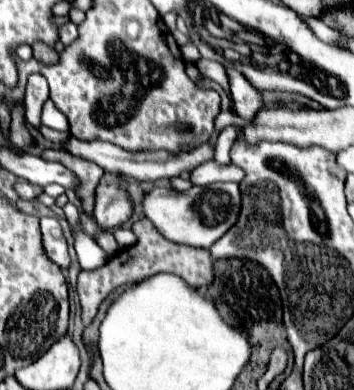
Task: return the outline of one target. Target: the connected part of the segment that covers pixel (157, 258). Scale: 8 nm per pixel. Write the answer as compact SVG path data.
M147 218L137 220L131 230L139 238L135 246L129 246L129 248L123 248L121 252L117 252L117 256L113 256L101 270L93 270L93 272L83 270L79 274L77 292L79 292L79 300L81 300L81 308L83 308L83 324L85 326L89 326L91 320L95 318L99 304L113 290L117 290L125 284L133 284L135 282L133 278L149 278L153 272L173 272L173 274L179 274L181 278L185 278L193 288L209 286L213 282L213 258L211 258L209 250L175 244L175 242L163 238L163 234Z

